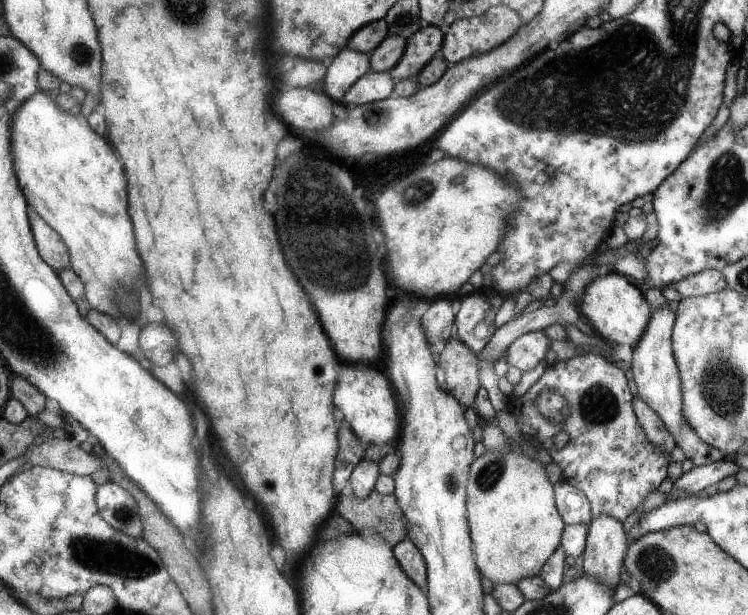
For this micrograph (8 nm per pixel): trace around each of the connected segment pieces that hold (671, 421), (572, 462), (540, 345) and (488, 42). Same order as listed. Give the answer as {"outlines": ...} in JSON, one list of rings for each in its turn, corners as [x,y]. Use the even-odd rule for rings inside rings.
{"outlines":[[[[670,305],[656,309],[642,338],[636,342],[632,351],[630,368],[636,383],[638,394],[650,405],[652,410],[660,416],[666,428],[672,433],[677,446],[682,448],[687,458],[694,466],[709,465],[716,461],[724,460],[723,451],[708,446],[696,431],[686,422],[682,414],[681,378],[675,359],[672,337],[674,337],[675,314]]],[[[585,353],[546,368],[524,396],[509,407],[512,412],[520,410],[520,414],[537,428],[536,436],[524,435],[527,442],[546,448],[553,462],[562,469],[562,480],[586,495],[591,504],[591,522],[601,515],[608,515],[623,523],[630,513],[642,504],[647,494],[656,490],[668,478],[666,466],[670,466],[672,462],[671,451],[663,451],[652,446],[644,426],[638,424],[639,417],[634,414],[632,403],[632,392],[628,390],[628,380],[622,368],[618,370],[614,364],[610,364],[599,354]],[[562,431],[568,433],[568,442],[563,448],[553,447],[554,436]]],[[[532,331],[519,336],[510,343],[504,357],[509,366],[516,366],[522,372],[536,368],[544,360],[550,340],[544,331]]],[[[496,5],[487,10],[483,16],[463,18],[454,21],[450,28],[444,32],[445,38],[440,56],[447,60],[448,64],[454,64],[466,57],[481,55],[494,50],[520,30],[520,16],[506,5]]]]}

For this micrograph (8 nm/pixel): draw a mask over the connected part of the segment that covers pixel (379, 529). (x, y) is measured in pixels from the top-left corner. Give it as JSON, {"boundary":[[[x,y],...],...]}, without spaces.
{"boundary":[[[344,488],[336,501],[336,510],[360,534],[376,533],[381,536],[384,542],[388,542],[394,548],[401,540],[407,537],[405,518],[402,509],[398,506],[396,497],[392,495],[383,495],[375,490],[368,497],[359,498],[350,488]]]}

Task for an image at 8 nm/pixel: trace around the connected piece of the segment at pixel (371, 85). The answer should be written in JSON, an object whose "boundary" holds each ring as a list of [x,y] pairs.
{"boundary":[[[369,70],[361,76],[343,96],[342,104],[347,107],[372,104],[394,95],[395,80],[389,72]]]}

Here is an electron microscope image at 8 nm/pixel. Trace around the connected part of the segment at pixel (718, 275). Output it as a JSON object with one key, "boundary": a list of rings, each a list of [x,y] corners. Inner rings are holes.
{"boundary":[[[706,269],[683,278],[673,287],[682,297],[701,297],[728,288],[724,275],[716,269]]]}

